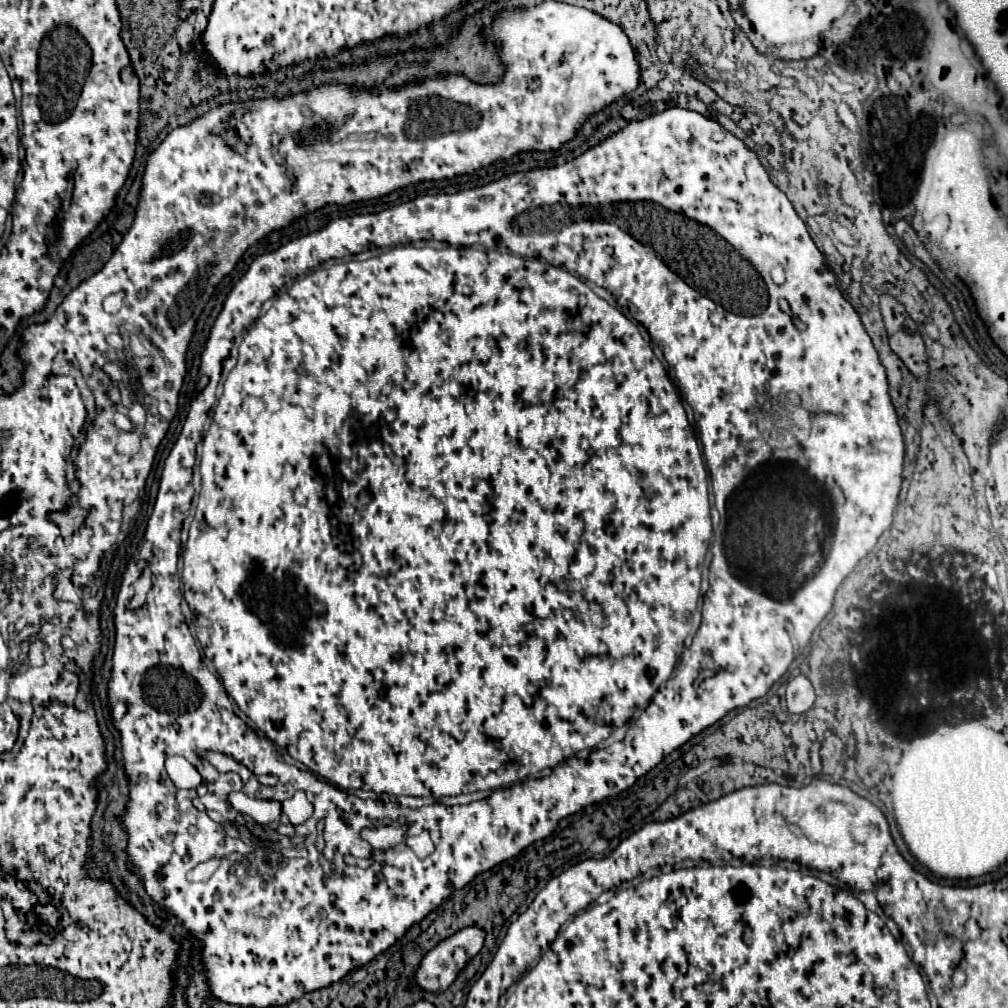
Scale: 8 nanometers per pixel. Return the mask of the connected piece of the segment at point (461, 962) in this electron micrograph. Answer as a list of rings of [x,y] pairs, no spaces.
[[[465,927],[441,941],[423,957],[415,975],[415,987],[433,993],[445,991],[469,959],[479,953],[483,939],[485,933],[479,927]]]

